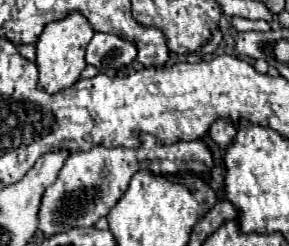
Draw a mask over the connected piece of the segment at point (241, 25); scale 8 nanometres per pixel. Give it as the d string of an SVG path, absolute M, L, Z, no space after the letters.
M232 16L232 28L238 30L238 32L248 32L248 30L266 32L266 30L270 30L266 20L246 20L246 18L240 18L240 16Z

